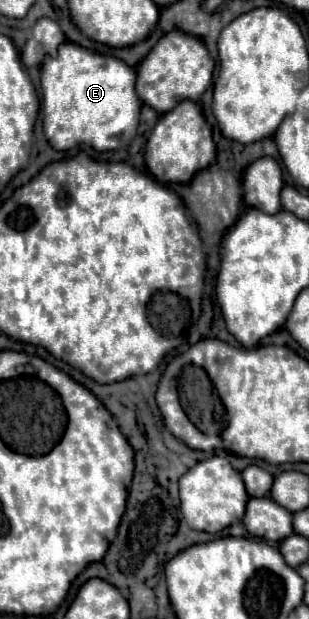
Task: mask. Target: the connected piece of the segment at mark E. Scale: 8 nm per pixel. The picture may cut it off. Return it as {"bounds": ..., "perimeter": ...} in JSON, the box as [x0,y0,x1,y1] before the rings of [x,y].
{"bounds":[41,43,141,151],"perimeter":[[[63,43],[57,57],[45,57],[41,65],[43,89],[43,131],[55,151],[67,151],[77,145],[89,145],[95,151],[117,151],[137,133],[141,99],[135,91],[137,73],[117,57],[93,53],[77,43]]]}

